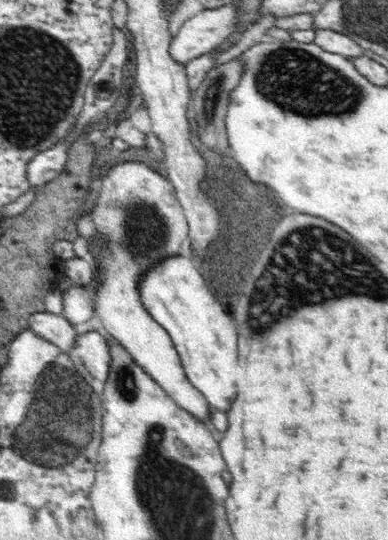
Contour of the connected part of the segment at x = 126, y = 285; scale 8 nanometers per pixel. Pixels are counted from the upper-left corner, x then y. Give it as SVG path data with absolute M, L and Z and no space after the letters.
M126 161L115 164L105 173L103 185L98 198L91 209L92 221L96 235L89 240L89 255L93 269L92 282L95 282L95 316L99 317L103 327L117 339L127 353L135 360L143 371L150 375L173 399L173 402L195 418L205 422L218 436L218 432L210 425L210 403L207 398L188 380L178 351L171 336L147 313L142 304L138 287L140 281L152 268L167 256L183 254L188 240L189 224L183 208L175 196L172 183L157 172L151 170L143 162Z

